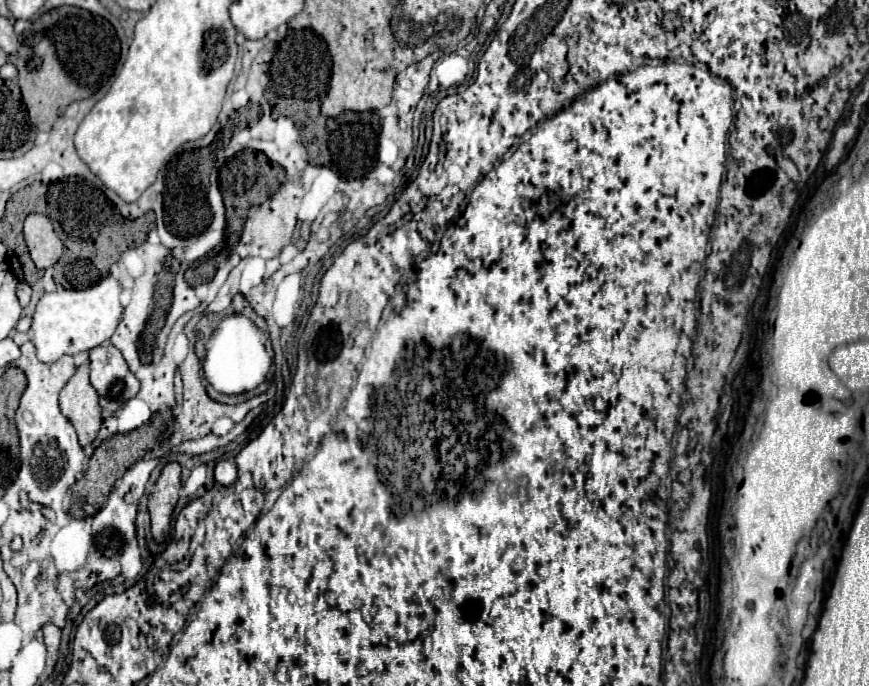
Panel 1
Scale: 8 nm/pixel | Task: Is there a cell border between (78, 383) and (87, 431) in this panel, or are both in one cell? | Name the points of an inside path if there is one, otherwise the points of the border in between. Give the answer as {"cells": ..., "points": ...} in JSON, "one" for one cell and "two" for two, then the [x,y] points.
{"cells":"one","points":[[81,412]]}

